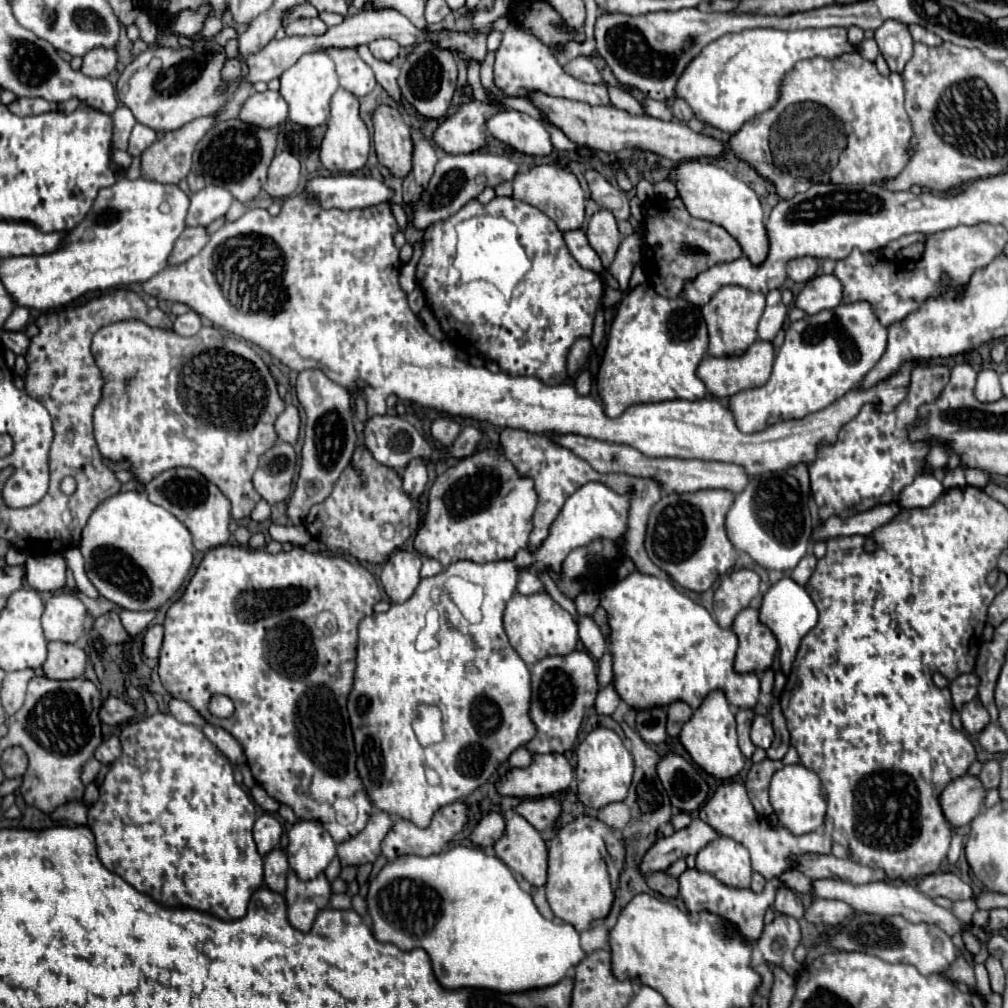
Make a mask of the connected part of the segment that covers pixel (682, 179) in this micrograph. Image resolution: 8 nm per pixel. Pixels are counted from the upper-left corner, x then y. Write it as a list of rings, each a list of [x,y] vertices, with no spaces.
[[[699,159],[675,165],[669,179],[677,185],[679,197],[693,217],[725,227],[739,241],[743,255],[751,257],[751,263],[763,263],[763,257],[767,257],[767,231],[763,221],[763,209],[753,189],[749,189],[743,181],[727,173],[725,169]]]

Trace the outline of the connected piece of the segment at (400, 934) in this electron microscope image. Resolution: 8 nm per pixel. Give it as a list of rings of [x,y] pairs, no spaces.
[[[457,845],[431,857],[397,857],[371,881],[367,905],[375,937],[379,941],[391,941],[399,949],[427,949],[435,975],[447,989],[479,985],[483,989],[499,989],[501,993],[519,993],[519,989],[555,985],[567,975],[569,967],[575,967],[585,957],[575,927],[545,919],[537,911],[531,895],[519,887],[509,867],[479,847]]]

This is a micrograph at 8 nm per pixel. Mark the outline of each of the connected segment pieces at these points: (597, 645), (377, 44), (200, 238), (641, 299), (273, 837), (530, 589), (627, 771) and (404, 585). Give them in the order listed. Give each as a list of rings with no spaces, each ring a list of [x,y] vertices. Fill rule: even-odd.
[[[589,615],[579,617],[579,637],[583,645],[589,649],[589,653],[595,659],[601,659],[601,655],[605,653],[605,641],[603,641],[603,635],[599,633],[599,627]]]
[[[385,39],[385,41],[373,41],[369,45],[369,51],[373,53],[375,59],[381,59],[381,61],[393,61],[397,55],[399,55],[399,43],[397,41],[391,41],[391,39]]]
[[[187,227],[183,231],[183,235],[179,237],[179,241],[175,243],[175,253],[171,253],[171,265],[183,263],[189,257],[193,257],[195,253],[199,253],[203,249],[203,245],[209,241],[209,233],[207,227]]]
[[[641,283],[631,289],[617,307],[615,319],[609,329],[607,349],[597,373],[597,391],[603,399],[605,413],[609,417],[619,417],[627,407],[637,403],[651,401],[669,401],[669,399],[687,399],[699,401],[707,395],[705,383],[697,377],[697,367],[707,353],[707,325],[697,305],[677,297],[667,299],[661,297],[651,285]]]
[[[263,813],[257,821],[255,821],[255,827],[253,827],[253,837],[255,837],[255,843],[257,843],[257,849],[261,855],[267,855],[271,849],[275,849],[279,845],[279,839],[281,839],[281,823],[269,815],[269,813]]]
[[[519,569],[519,581],[517,581],[517,591],[527,595],[527,593],[537,593],[537,591],[545,591],[543,583],[539,579],[535,579],[537,575],[527,571],[527,569]]]
[[[603,727],[593,729],[575,749],[575,757],[577,757],[577,767],[575,767],[577,797],[583,805],[601,809],[613,801],[625,801],[633,779],[633,757],[625,749],[623,741],[615,731]]]
[[[399,549],[387,559],[381,573],[381,583],[393,603],[403,603],[413,595],[419,585],[419,571],[421,557],[417,553]]]

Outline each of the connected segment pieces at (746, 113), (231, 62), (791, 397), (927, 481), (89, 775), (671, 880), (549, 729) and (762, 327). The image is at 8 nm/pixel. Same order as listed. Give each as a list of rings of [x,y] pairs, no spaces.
[[[745,29],[727,33],[707,45],[681,73],[675,85],[675,97],[685,99],[701,123],[717,127],[725,133],[737,133],[743,123],[767,111],[779,99],[779,85],[783,75],[795,67],[797,61],[811,57],[835,59],[851,53],[855,47],[847,41],[847,29]]]
[[[228,59],[225,63],[221,75],[223,81],[231,81],[241,77],[240,59]]]
[[[857,301],[835,309],[805,315],[789,325],[769,381],[763,387],[739,391],[729,397],[735,425],[743,433],[763,431],[777,421],[803,419],[841,399],[857,387],[879,361],[887,345],[887,329],[879,323],[871,303]]]
[[[919,475],[911,485],[907,485],[899,497],[899,505],[903,509],[913,507],[929,507],[941,493],[945,491],[943,483],[935,475]]]
[[[91,759],[91,761],[85,765],[85,769],[83,769],[83,783],[87,785],[89,781],[93,781],[99,769],[101,769],[101,761],[97,761],[97,759]]]
[[[655,871],[655,873],[647,875],[647,885],[653,891],[661,893],[663,897],[667,897],[667,899],[679,895],[679,881],[677,881],[677,877],[667,875],[665,871]]]
[[[573,651],[565,657],[545,657],[531,667],[533,699],[531,719],[537,725],[537,735],[525,745],[531,753],[565,753],[575,747],[583,717],[595,705],[599,691],[595,661],[587,651]]]
[[[773,289],[767,293],[767,307],[759,321],[759,339],[773,341],[785,319],[787,319],[787,307],[781,303],[781,291]]]

